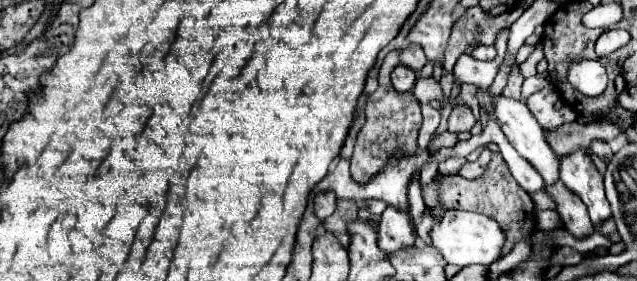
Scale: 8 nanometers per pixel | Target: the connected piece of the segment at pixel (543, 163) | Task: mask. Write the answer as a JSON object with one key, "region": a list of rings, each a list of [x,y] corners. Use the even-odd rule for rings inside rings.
{"region":[[[481,88],[477,90],[477,96],[479,96],[479,102],[481,102],[481,106],[483,106],[485,110],[493,110],[493,114],[497,116],[497,120],[499,120],[499,124],[501,124],[505,136],[507,136],[507,140],[509,140],[509,142],[515,146],[515,150],[541,174],[545,186],[553,186],[555,182],[559,182],[559,160],[561,160],[561,156],[557,156],[557,154],[551,150],[551,146],[549,146],[549,142],[547,142],[547,138],[545,138],[543,128],[541,128],[539,122],[533,118],[533,114],[531,114],[529,108],[525,106],[525,102],[499,96],[499,98],[495,100],[495,104],[491,104],[489,92],[487,92],[487,90],[481,90]]]}

